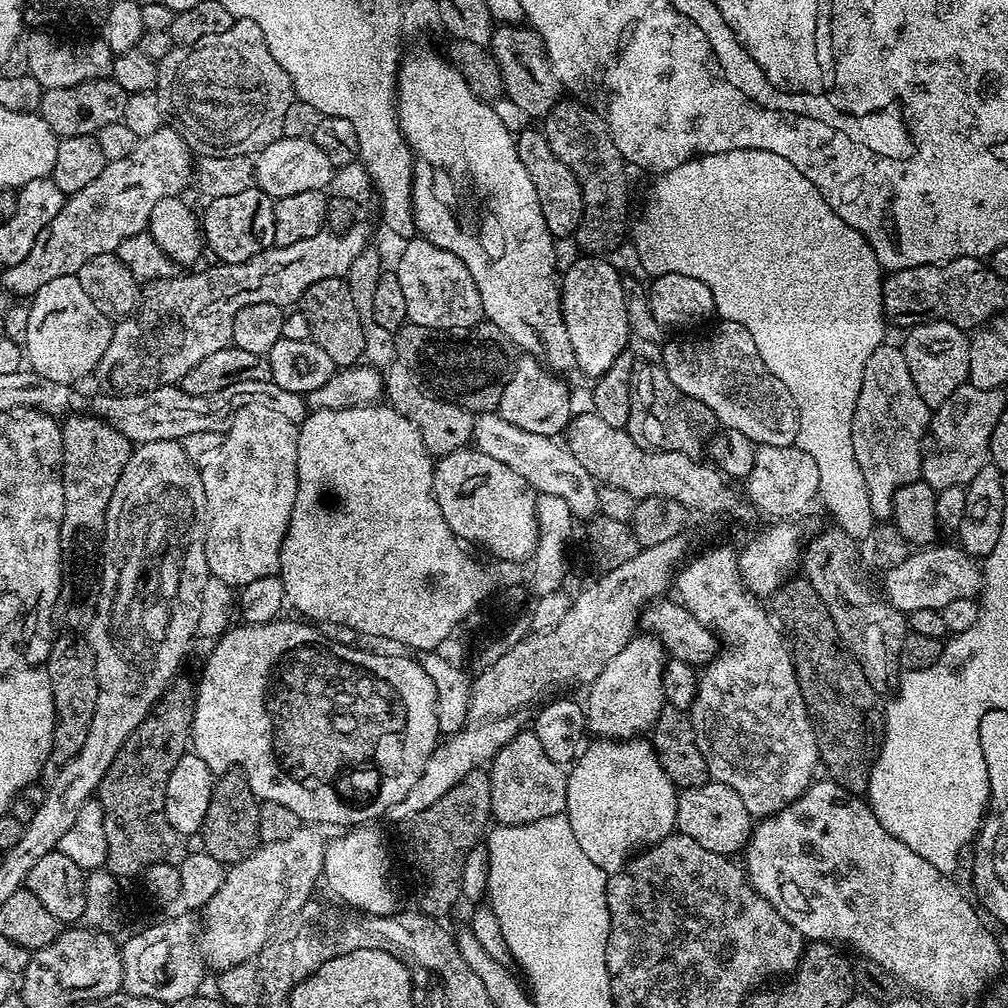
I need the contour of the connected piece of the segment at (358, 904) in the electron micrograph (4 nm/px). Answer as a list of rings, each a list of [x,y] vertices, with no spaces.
[[[352,826],[341,834],[337,840],[329,839],[324,850],[324,871],[322,873],[323,883],[328,883],[328,888],[336,896],[341,896],[352,908],[361,908],[368,912],[369,917],[389,916],[391,912],[390,893],[388,892],[388,860],[382,858],[380,844],[384,834],[380,828],[370,828],[371,826]]]

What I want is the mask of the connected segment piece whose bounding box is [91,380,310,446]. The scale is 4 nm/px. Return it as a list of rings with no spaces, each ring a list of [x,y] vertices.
[[[266,380],[234,382],[234,386],[226,386],[226,390],[218,390],[218,394],[209,396],[186,394],[179,386],[161,386],[133,396],[103,395],[93,402],[91,411],[100,419],[107,420],[136,446],[163,440],[183,441],[184,436],[196,436],[199,432],[223,433],[242,409],[253,406],[267,408],[269,412],[293,422],[303,421],[310,412],[308,401],[301,393],[282,390],[275,382]]]

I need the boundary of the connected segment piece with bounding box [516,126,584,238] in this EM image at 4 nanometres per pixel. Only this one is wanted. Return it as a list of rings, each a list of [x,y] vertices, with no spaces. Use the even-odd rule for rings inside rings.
[[[529,126],[516,136],[518,156],[522,158],[522,166],[530,170],[530,178],[534,182],[534,190],[538,190],[538,202],[542,206],[542,218],[546,218],[546,226],[554,238],[560,236],[575,237],[580,219],[584,213],[584,199],[580,183],[575,174],[566,166],[564,160],[559,160],[550,150],[550,142],[544,137],[543,131],[534,130]]]

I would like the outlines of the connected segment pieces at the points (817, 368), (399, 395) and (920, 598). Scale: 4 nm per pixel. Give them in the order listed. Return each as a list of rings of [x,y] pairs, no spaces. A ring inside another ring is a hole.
[[[739,148],[726,150],[718,154],[693,156],[682,166],[669,172],[661,172],[655,177],[652,184],[652,193],[648,196],[648,205],[644,208],[644,217],[636,224],[636,256],[644,267],[648,278],[655,278],[662,274],[687,274],[689,278],[698,278],[698,282],[706,282],[710,286],[710,294],[714,294],[716,303],[715,315],[720,320],[738,322],[738,326],[750,328],[750,338],[754,338],[754,346],[758,346],[758,354],[762,354],[762,362],[766,362],[766,370],[790,390],[790,398],[794,398],[800,429],[796,435],[795,447],[802,449],[810,458],[814,458],[818,466],[819,499],[824,499],[828,512],[833,516],[835,527],[840,528],[855,542],[866,541],[874,532],[874,517],[870,498],[866,494],[866,482],[862,478],[862,470],[858,470],[858,462],[854,458],[854,442],[852,441],[852,419],[854,406],[858,402],[858,394],[862,390],[862,374],[866,370],[866,362],[878,346],[885,343],[884,328],[884,276],[874,250],[868,245],[868,239],[861,232],[854,230],[822,198],[820,190],[794,166],[794,162],[786,162],[778,154],[770,154],[770,150],[757,148]],[[819,320],[828,320],[828,328],[784,328],[787,324],[816,324]]]
[[[399,362],[392,363],[383,373],[383,378],[384,396],[387,403],[398,414],[402,414],[402,418],[409,420],[418,430],[418,434],[422,434],[422,442],[433,457],[439,458],[456,452],[472,440],[473,413],[467,412],[462,406],[453,404],[447,398],[433,394],[421,383],[417,373],[411,368]]]
[[[959,546],[953,548],[921,547],[908,555],[901,565],[887,569],[884,575],[883,599],[902,613],[914,610],[939,610],[958,598],[979,597],[982,592],[982,568]]]

